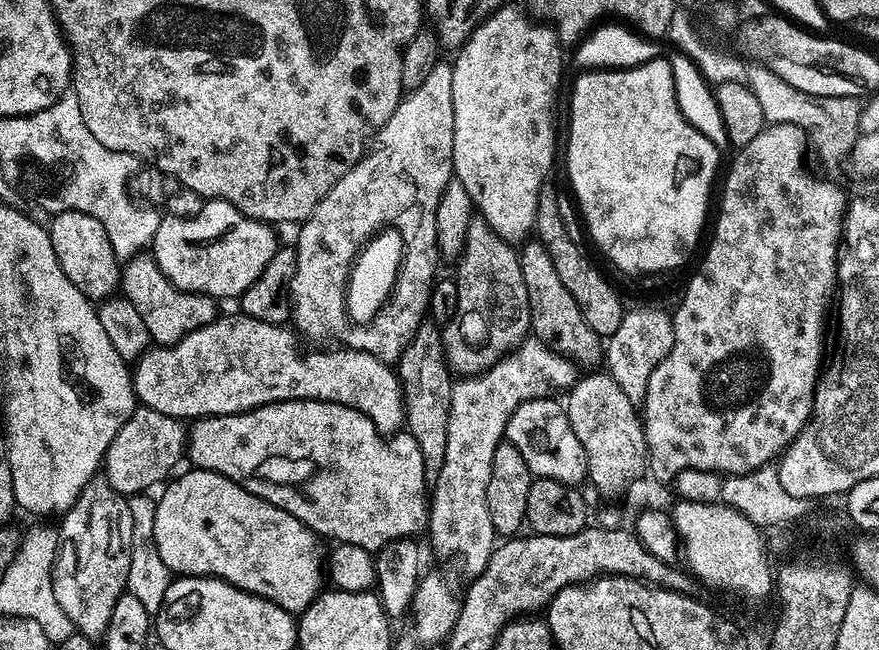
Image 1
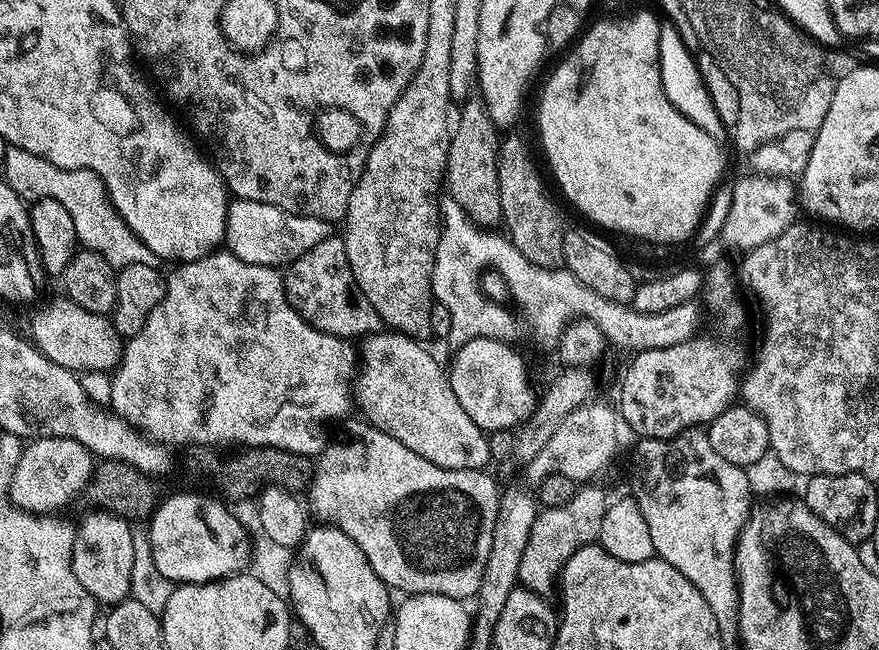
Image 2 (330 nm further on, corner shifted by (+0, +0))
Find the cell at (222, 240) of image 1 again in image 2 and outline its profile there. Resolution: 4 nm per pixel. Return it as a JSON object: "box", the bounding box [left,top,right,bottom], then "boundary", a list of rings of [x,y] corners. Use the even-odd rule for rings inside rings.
{"box":[223,199,330,266],"boundary":[[[233,199],[228,206],[223,243],[242,262],[254,262],[258,266],[287,266],[306,250],[318,246],[330,234],[329,221],[284,212],[278,206],[266,202]]]}

